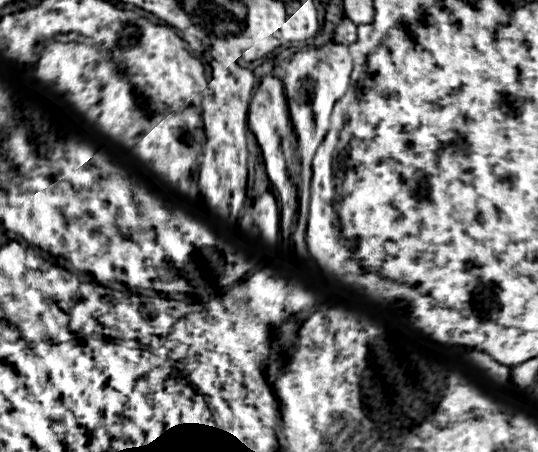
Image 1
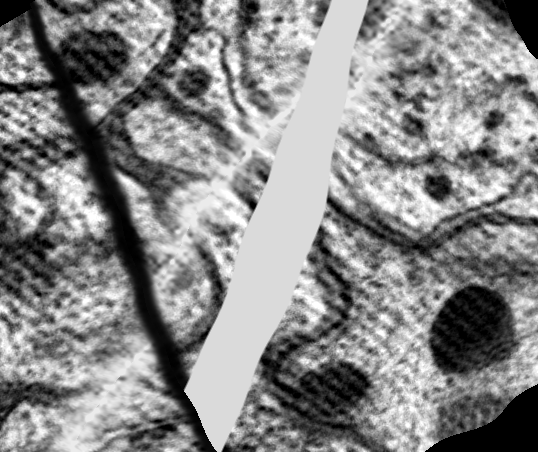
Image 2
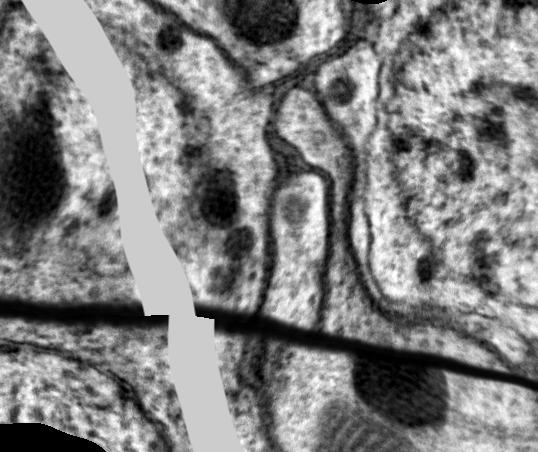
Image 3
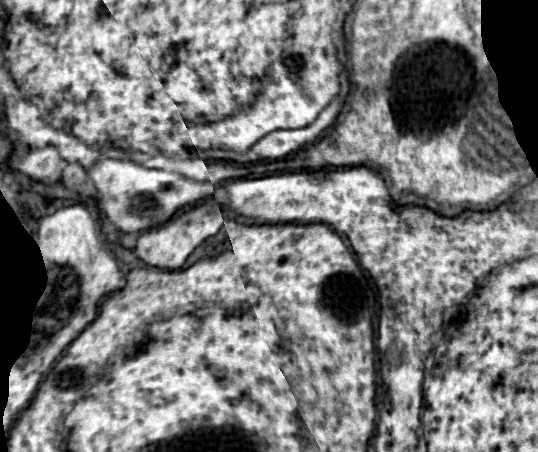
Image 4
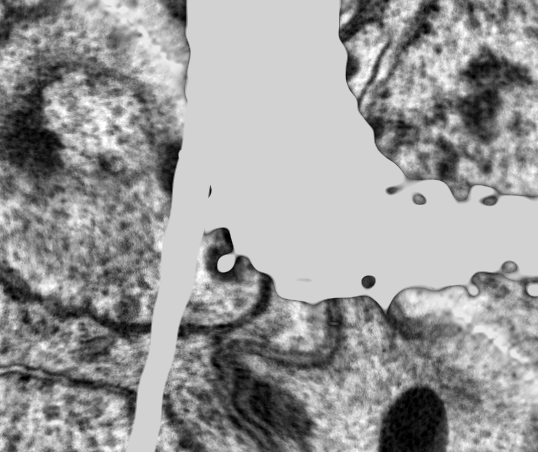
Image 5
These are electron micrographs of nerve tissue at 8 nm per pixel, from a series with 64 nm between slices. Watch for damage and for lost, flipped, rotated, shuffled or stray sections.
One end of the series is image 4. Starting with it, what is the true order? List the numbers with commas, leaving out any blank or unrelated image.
4, 1, 3, 5, 2

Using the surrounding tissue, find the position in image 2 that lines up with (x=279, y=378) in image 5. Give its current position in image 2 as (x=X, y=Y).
(x=329, y=360)

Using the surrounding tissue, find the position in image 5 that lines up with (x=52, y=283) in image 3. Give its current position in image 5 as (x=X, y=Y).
(x=87, y=236)

